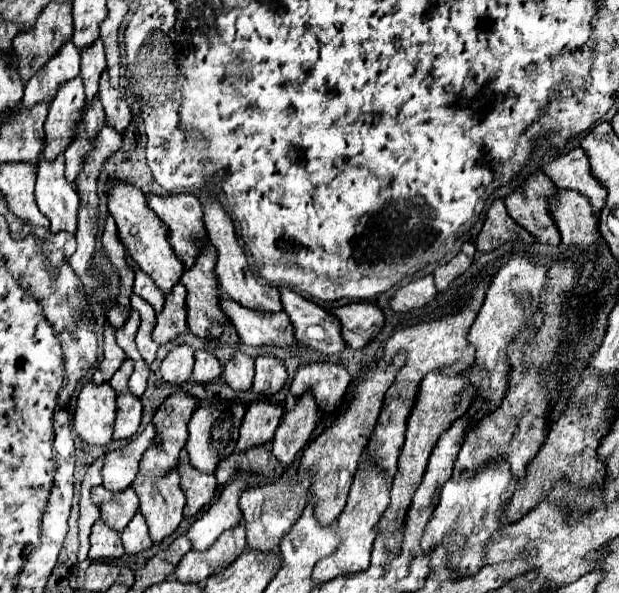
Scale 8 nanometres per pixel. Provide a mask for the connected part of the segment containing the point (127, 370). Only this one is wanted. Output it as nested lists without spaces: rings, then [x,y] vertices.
[[[125,360],[109,380],[111,388],[117,394],[117,420],[115,420],[115,432],[113,432],[115,440],[131,438],[141,424],[141,400],[135,398],[135,394],[131,394],[127,386],[131,372],[133,372],[133,362]]]

